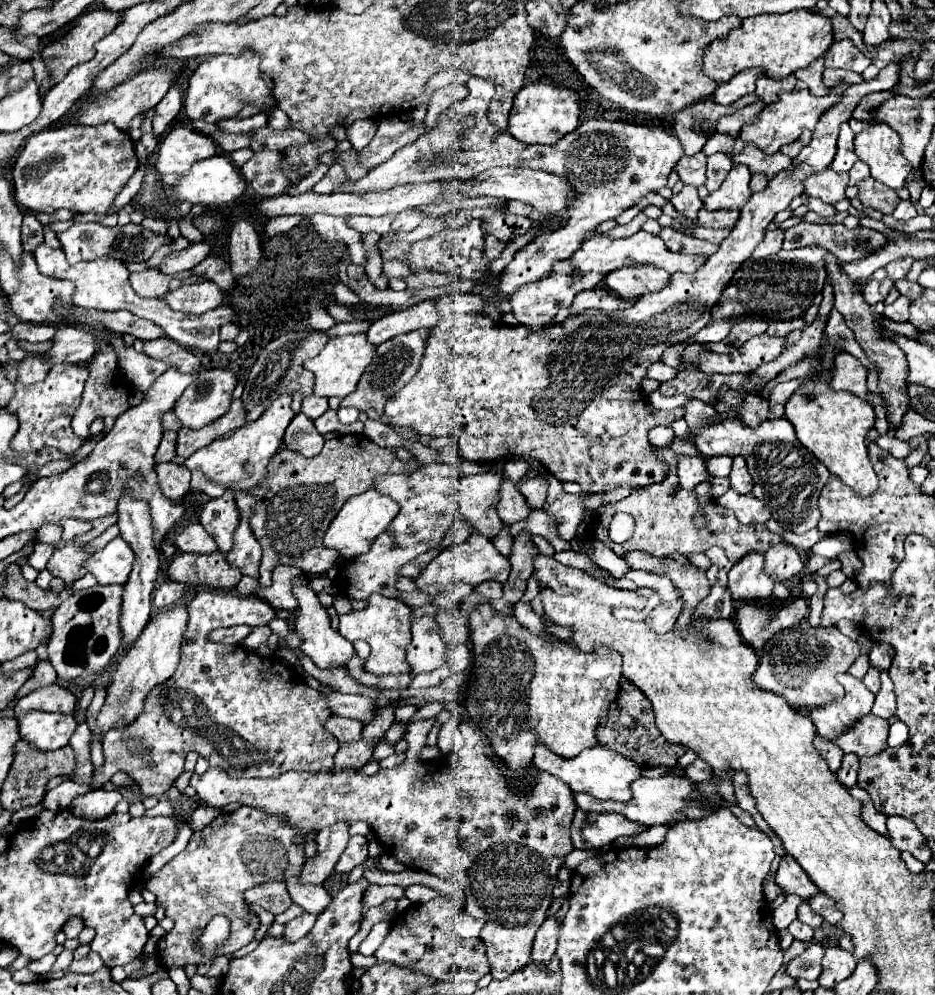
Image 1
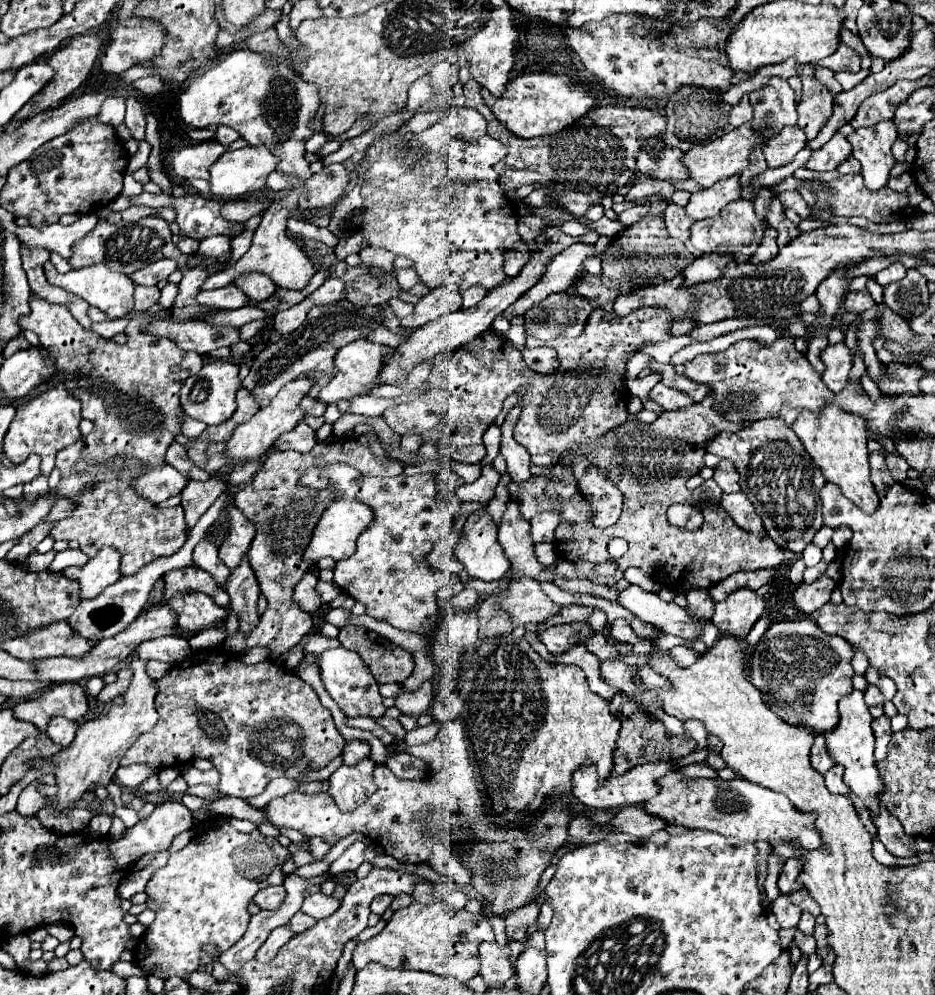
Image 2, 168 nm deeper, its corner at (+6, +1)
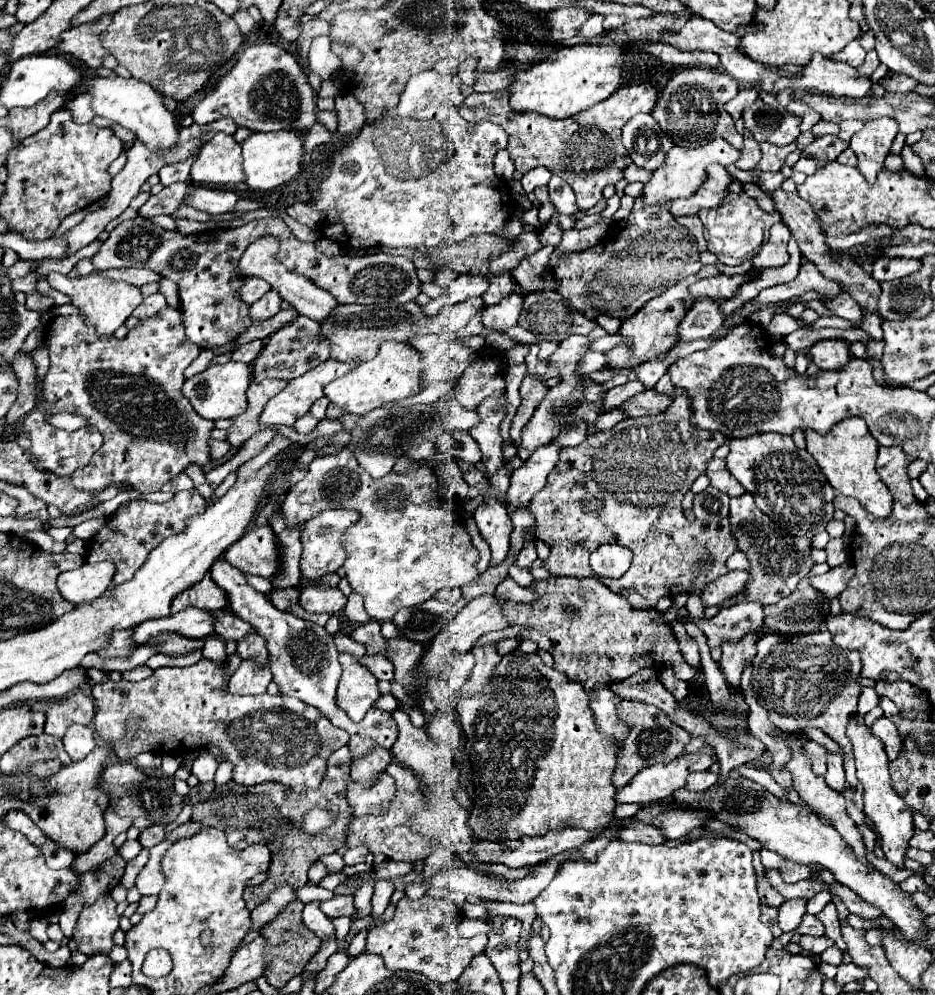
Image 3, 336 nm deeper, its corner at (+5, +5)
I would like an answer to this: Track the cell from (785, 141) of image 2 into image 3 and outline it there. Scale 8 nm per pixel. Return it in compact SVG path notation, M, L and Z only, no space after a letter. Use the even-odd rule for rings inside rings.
M761 143L761 161L757 165L759 171L769 171L769 173L777 173L781 169L781 165L785 163L785 157L789 153L793 153L797 149L795 143L791 145L785 145L785 147L775 147L775 145L767 145L767 143Z

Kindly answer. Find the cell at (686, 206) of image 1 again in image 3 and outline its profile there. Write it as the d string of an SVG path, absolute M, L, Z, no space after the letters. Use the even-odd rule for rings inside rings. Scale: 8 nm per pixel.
M693 215L693 217L677 217L677 221L679 221L681 225L685 225L685 227L693 233L693 237L695 237L695 239L697 239L697 243L699 243L700 253L707 250L705 239L703 239L703 223L699 221L699 217L697 217L697 215Z

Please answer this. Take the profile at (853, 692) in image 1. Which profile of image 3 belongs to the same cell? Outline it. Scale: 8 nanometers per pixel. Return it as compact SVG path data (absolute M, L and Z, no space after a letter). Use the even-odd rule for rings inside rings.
M853 719L851 725L847 727L847 735L851 737L853 743L853 755L855 755L855 765L857 765L857 777L865 789L865 815L871 817L879 829L881 835L881 847L885 853L885 859L897 865L899 869L905 869L905 851L909 849L909 839L915 833L913 825L913 813L907 807L907 803L895 793L891 785L891 775L889 775L889 759L885 755L883 743L869 733L867 727L861 727L859 719Z

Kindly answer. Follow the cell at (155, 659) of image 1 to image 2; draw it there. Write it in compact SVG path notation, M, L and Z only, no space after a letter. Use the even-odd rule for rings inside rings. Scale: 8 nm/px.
M132 657L128 667L132 669L132 679L130 679L128 689L122 693L124 703L110 707L104 715L90 719L88 723L82 723L76 731L76 739L72 741L72 745L62 749L58 755L34 761L34 767L40 767L48 761L56 763L54 777L56 777L56 785L58 785L58 795L54 799L48 799L48 805L52 809L56 809L56 811L70 809L70 801L80 799L82 793L86 793L86 789L92 783L106 787L112 781L114 771L120 767L122 755L132 747L132 743L138 739L138 735L150 731L156 725L156 721L158 721L158 713L154 709L154 697L158 691L156 681L146 673L144 659Z

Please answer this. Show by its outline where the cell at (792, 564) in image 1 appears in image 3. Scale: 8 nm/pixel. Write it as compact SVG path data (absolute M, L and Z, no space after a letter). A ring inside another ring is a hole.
M729 571L715 581L709 581L701 591L701 601L705 605L719 605L723 599L737 595L749 579L747 571Z

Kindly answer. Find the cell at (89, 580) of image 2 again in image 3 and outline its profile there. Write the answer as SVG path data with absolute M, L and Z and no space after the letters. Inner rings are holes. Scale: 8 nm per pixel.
M101 561L95 565L85 563L79 569L65 571L57 577L57 587L63 599L79 605L83 601L97 599L111 583L115 565L111 561Z

